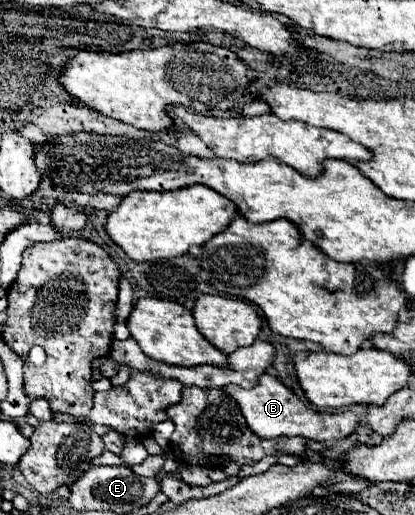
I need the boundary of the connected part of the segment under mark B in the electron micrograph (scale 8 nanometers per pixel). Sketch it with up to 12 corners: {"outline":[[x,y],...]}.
{"outline":[[276,376],[222,390],[260,438],[328,442],[354,432],[352,412],[306,406]]}

